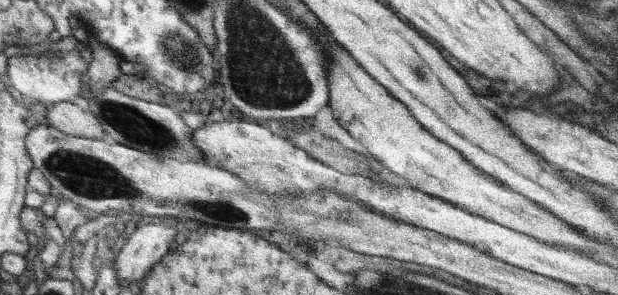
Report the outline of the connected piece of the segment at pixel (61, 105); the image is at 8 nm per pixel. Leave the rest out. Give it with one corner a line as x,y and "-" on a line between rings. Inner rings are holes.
54,102
48,104
46,119
54,128
84,138
98,138
104,136
104,129
98,119
88,110
84,111
71,102

